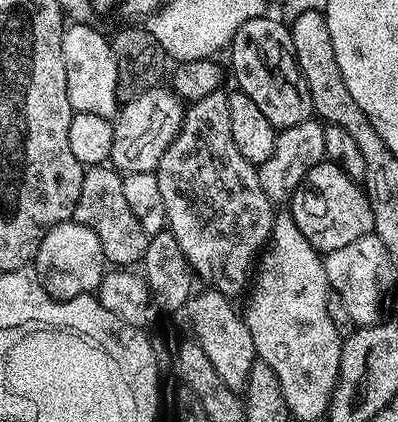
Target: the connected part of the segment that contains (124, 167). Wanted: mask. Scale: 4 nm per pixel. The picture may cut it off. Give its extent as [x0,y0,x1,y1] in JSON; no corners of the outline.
[109,86,183,174]

